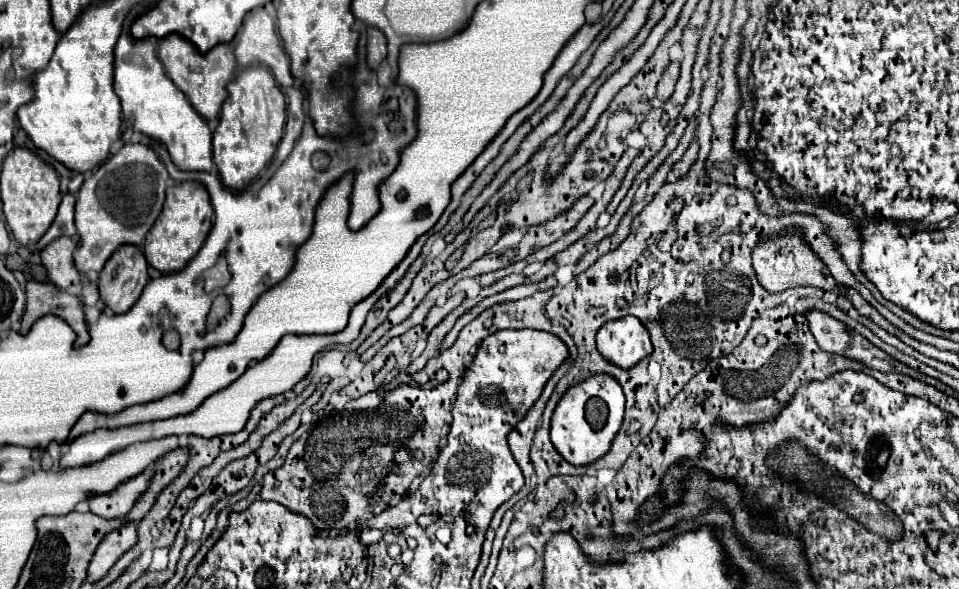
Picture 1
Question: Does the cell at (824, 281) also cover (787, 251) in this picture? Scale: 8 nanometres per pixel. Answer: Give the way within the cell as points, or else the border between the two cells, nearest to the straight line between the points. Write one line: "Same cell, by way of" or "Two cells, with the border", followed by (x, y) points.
Same cell, by way of (798, 249)

